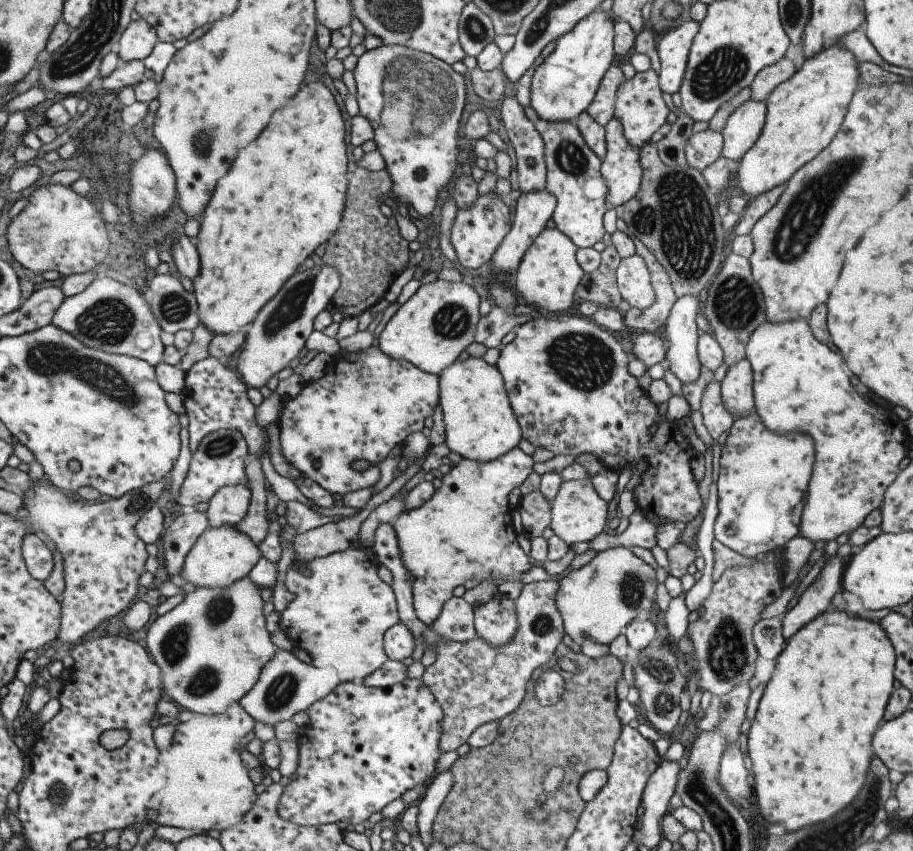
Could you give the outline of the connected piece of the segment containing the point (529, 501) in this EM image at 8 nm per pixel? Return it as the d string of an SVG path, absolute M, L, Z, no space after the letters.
M538 491L522 496L518 504L523 532L532 539L543 534L551 523L551 505Z

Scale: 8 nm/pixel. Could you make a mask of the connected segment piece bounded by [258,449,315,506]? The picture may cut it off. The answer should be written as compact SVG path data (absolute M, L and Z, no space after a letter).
M266 449L261 452L261 455L258 456L260 458L260 464L265 476L265 480L272 488L274 494L278 496L279 500L284 500L286 502L296 501L307 506L314 506L308 498L300 492L298 485L293 481L288 479L287 477L281 476L270 463L270 456Z

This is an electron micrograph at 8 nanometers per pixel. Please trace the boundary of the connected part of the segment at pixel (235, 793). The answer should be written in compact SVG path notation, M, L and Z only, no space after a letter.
M233 702L224 712L215 715L203 715L193 713L193 717L187 722L176 726L172 744L168 748L160 750L159 761L165 764L166 774L170 780L170 796L166 796L166 802L162 794L156 794L152 798L154 804L150 804L147 813L147 822L159 825L176 826L180 828L198 828L207 833L209 830L224 830L238 824L242 817L252 808L256 800L254 792L255 784L248 776L248 769L242 764L239 749L240 740L254 728L254 718L242 708L238 702Z

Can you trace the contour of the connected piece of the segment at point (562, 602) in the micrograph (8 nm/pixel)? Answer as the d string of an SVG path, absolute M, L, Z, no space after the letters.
M617 546L597 552L590 562L559 582L555 603L563 618L565 634L579 645L586 636L609 645L642 609L652 607L657 584L655 569L628 548Z

